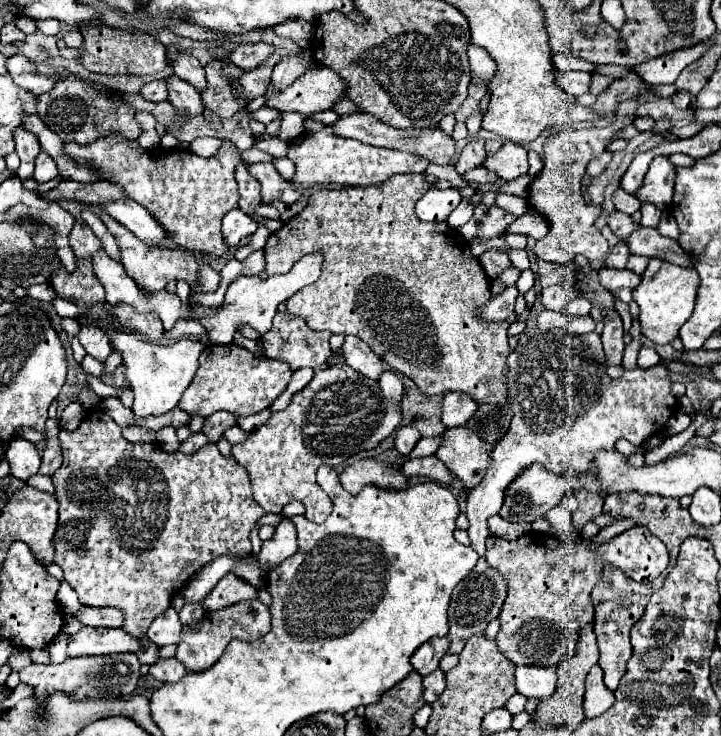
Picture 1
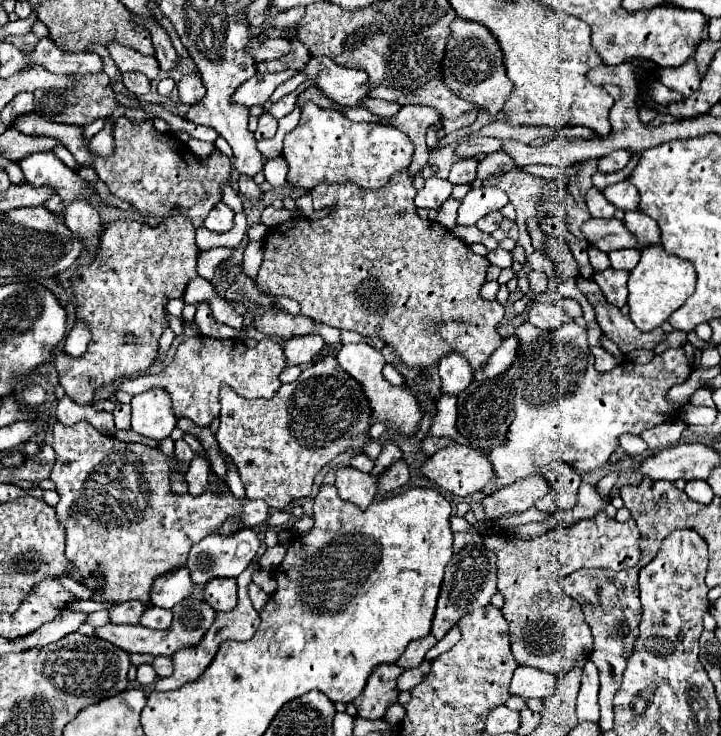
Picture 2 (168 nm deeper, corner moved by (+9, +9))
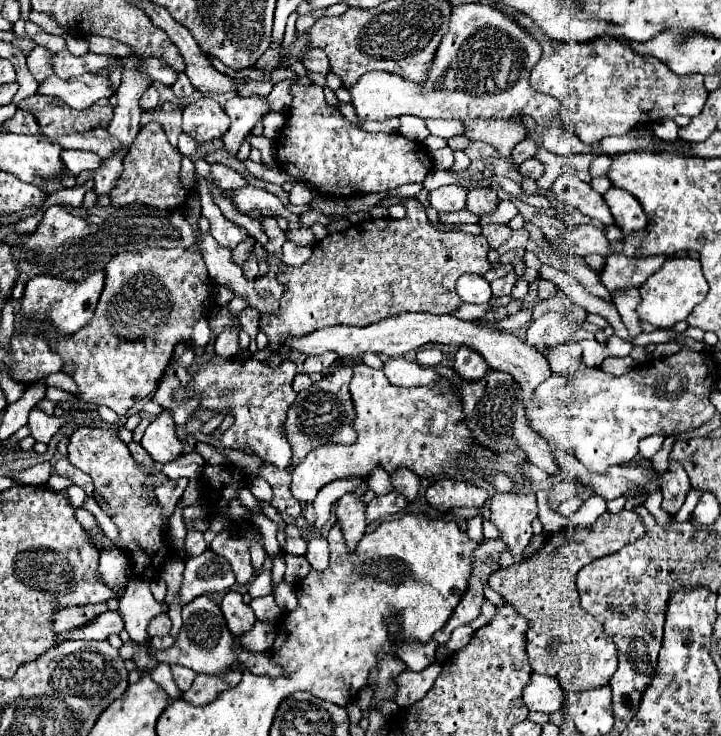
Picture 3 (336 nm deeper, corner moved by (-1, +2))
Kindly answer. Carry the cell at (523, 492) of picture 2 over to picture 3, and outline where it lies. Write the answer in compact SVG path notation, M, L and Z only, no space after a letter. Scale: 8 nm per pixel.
M507 492L507 494L495 494L491 498L491 516L489 520L499 528L503 542L511 546L513 558L521 558L521 552L531 542L531 522L537 518L537 500L533 492Z

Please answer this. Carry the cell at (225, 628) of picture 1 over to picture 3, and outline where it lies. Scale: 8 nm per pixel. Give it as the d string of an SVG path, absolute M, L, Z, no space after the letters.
M231 670L231 674L223 674L217 678L199 674L193 680L193 686L183 694L183 698L193 706L205 706L207 702L213 702L221 692L237 686L239 680L241 680L241 672L237 672L237 670Z

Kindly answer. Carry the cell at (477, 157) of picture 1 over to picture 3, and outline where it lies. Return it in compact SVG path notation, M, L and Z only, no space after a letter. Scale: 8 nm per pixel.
M487 186L475 188L475 190L469 190L469 194L467 194L467 210L471 210L479 218L495 212L497 204L499 204L499 198L493 188L487 188Z

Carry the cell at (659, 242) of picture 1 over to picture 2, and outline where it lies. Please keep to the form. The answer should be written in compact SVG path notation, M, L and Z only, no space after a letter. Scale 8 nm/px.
M611 217L611 219L589 219L583 225L583 233L591 245L599 247L605 253L639 245L637 237L633 233L629 233L625 223L615 219L615 217Z

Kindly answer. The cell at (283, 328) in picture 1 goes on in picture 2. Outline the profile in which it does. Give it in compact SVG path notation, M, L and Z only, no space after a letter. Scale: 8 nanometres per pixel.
M299 335L283 341L283 351L287 357L287 365L305 365L309 363L325 345L319 335Z

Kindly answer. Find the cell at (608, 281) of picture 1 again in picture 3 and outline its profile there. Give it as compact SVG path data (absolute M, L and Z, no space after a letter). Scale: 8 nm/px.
M627 290L627 294L615 294L613 304L617 306L623 324L629 330L629 336L635 338L637 334L641 334L641 326L639 326L639 314L637 314L637 306L641 304L641 296L639 290Z

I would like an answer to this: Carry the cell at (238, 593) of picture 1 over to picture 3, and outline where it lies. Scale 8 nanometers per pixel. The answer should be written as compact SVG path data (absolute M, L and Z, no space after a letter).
M227 592L223 602L221 602L221 610L223 610L223 616L227 620L227 626L229 630L233 632L233 636L241 636L245 632L249 632L255 624L255 614L251 610L251 606L247 606L241 598L241 594L237 592Z

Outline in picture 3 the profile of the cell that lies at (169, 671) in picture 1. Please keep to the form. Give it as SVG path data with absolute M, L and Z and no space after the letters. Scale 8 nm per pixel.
M173 666L171 670L173 670L173 678L175 678L177 688L179 688L181 692L189 690L189 688L191 688L191 682L193 682L193 678L195 678L195 672L189 670L189 668L183 668L183 666Z

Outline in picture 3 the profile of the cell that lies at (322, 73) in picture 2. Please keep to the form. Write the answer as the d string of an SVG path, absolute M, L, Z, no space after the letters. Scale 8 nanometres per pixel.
M467 4L455 6L449 18L449 30L443 36L443 42L437 46L435 58L431 60L427 80L423 84L407 82L403 76L387 72L367 72L359 82L349 88L353 106L361 120L387 120L393 116L413 114L419 118L511 118L511 116L529 116L539 126L551 126L559 120L559 100L539 94L531 88L529 76L533 66L541 58L539 42L523 28L519 22L505 14L503 10L493 8L491 4Z

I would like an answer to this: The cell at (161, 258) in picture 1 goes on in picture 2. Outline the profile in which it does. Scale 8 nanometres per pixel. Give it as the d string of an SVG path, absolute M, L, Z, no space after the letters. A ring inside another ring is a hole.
M169 219L169 223L149 227L139 221L113 221L107 223L105 233L101 235L101 263L91 263L83 269L73 271L73 291L75 291L75 315L77 319L85 319L91 327L91 343L87 353L81 357L57 355L55 365L61 377L61 385L65 395L79 405L91 405L95 391L99 385L115 383L119 377L133 375L137 371L147 369L157 353L157 343L167 327L163 299L169 297L183 297L185 287L191 279L197 277L195 257L199 249L195 245L195 231L185 223L185 219ZM133 333L137 337L135 343L125 343L125 335ZM89 379L95 381L95 387L89 385Z

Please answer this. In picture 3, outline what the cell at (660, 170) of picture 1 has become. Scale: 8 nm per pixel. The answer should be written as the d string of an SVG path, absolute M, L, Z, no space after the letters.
M609 188L603 194L603 198L613 214L615 226L621 228L623 238L627 238L627 236L631 236L647 226L647 218L643 214L643 208L639 206L639 202L635 202L631 198L631 194L625 194L625 190Z

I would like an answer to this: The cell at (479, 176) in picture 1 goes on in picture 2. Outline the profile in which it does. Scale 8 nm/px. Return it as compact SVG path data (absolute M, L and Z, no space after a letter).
M497 151L493 155L487 155L483 161L479 161L479 167L477 167L477 179L485 181L489 177L495 177L495 175L501 175L501 173L507 173L515 167L513 159L509 159L509 155L505 155L503 151Z

